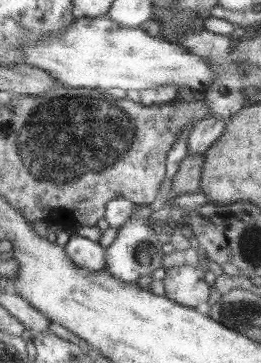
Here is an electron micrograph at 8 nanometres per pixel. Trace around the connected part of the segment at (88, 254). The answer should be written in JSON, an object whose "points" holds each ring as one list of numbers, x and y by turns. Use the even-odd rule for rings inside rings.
{"points":[[73,235,70,236,64,247,78,265,90,271,105,269,106,248,103,248,98,242,83,236]]}

